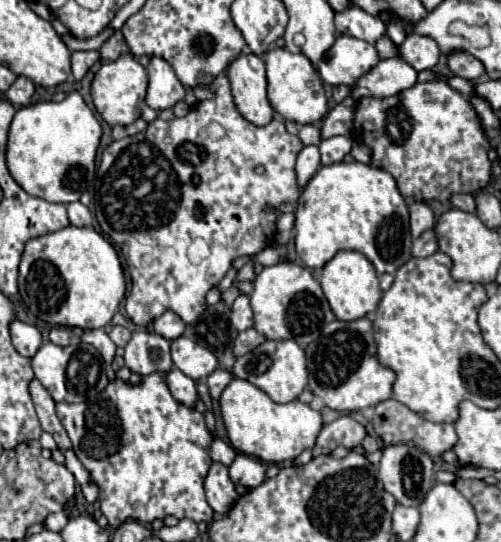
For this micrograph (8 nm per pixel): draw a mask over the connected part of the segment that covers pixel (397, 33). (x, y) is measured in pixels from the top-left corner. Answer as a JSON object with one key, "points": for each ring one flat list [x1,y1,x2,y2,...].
{"points":[[393,17,393,21,387,25,389,29,387,29,387,37,395,43,395,45,401,45,401,41,405,39,405,25,403,25,403,21,399,21,397,17]]}

